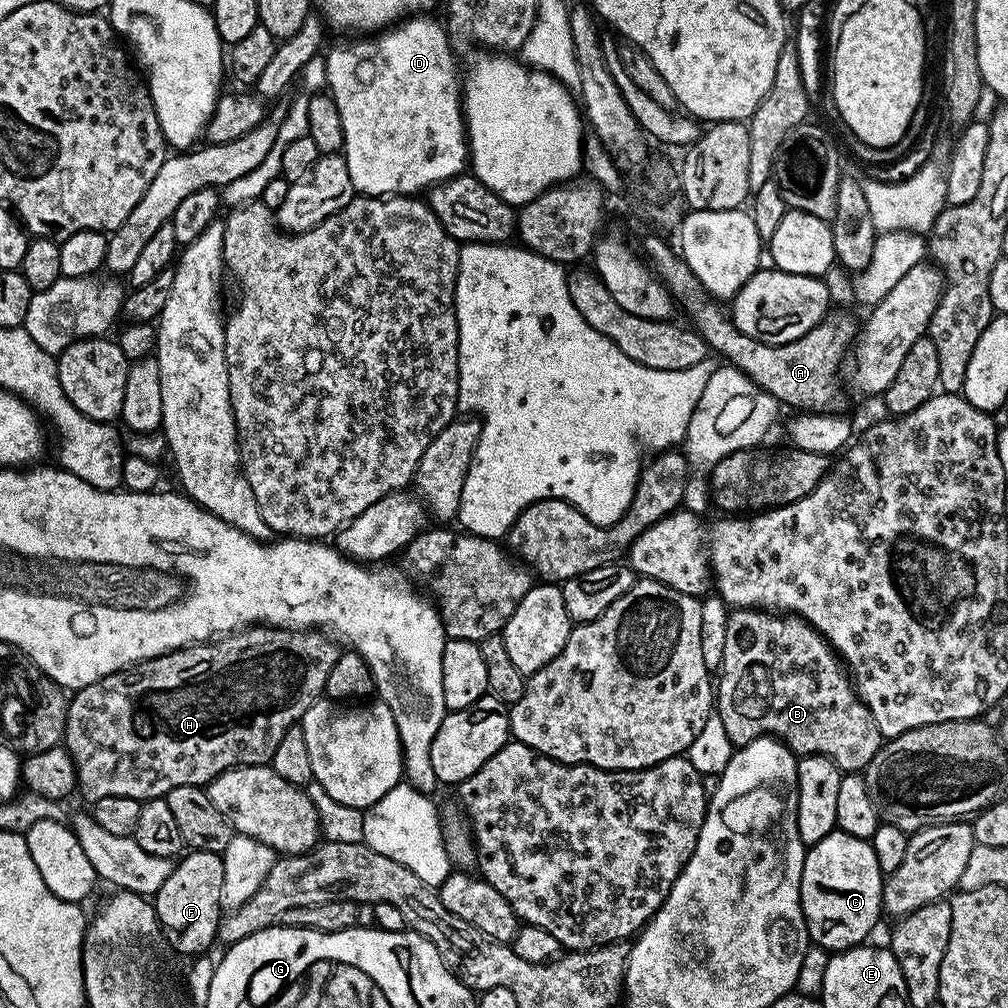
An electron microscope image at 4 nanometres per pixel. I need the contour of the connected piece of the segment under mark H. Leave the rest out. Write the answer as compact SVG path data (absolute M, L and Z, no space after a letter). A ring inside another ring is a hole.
M249 626L243 630L213 639L203 644L189 644L153 660L144 660L131 668L123 668L121 672L110 674L98 682L90 682L90 686L75 689L68 701L66 714L66 730L62 741L76 767L76 782L79 795L84 795L88 802L102 798L117 796L118 798L134 798L141 802L159 800L167 797L174 786L190 786L199 784L207 786L218 774L231 768L239 768L242 764L267 765L272 759L278 742L282 742L282 734L290 730L290 726L304 719L306 710L325 695L326 678L330 678L330 670L338 655L338 648L329 637L316 630L289 630L287 628L269 628L267 626Z

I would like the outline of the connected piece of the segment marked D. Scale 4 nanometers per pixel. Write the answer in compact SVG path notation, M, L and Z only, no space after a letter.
M413 14L389 27L387 30L377 31L367 38L356 38L353 44L340 44L326 52L324 65L328 75L328 88L332 101L338 106L338 114L342 114L342 134L344 146L342 155L346 166L350 170L350 182L353 189L361 196L412 196L423 193L434 184L449 180L452 176L461 175L469 163L468 137L464 126L464 110L462 107L462 80L456 76L456 60L452 57L454 51L445 25L431 20L428 14Z

